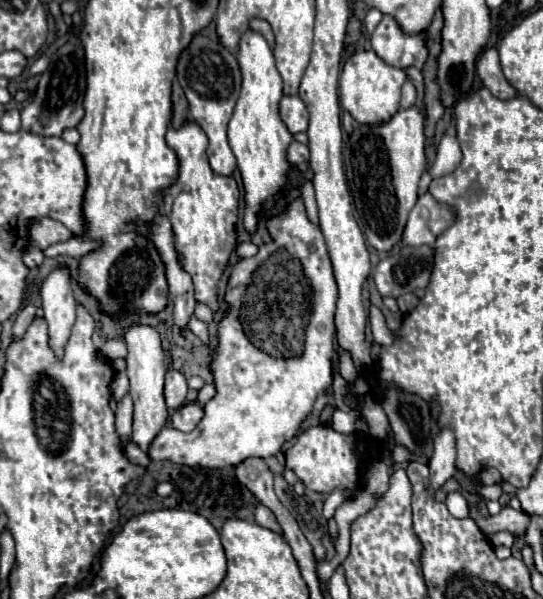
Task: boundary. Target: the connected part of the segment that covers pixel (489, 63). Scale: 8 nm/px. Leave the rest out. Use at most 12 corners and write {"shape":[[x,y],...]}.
{"shape":[[486,48],[476,72],[482,84],[502,100],[518,92],[502,74],[498,50]]}

